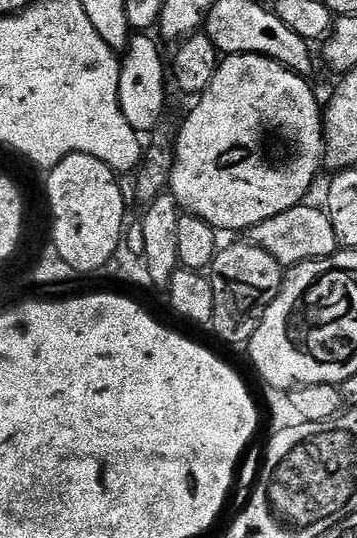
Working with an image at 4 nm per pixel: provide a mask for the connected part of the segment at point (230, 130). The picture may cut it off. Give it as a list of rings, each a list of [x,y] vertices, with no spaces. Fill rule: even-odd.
[[[234,53],[226,56],[220,62],[215,71],[215,79],[205,89],[204,93],[196,98],[197,106],[190,111],[182,123],[181,129],[175,133],[175,152],[173,155],[173,170],[167,189],[177,200],[178,209],[184,211],[188,216],[198,217],[218,231],[224,229],[241,229],[247,231],[263,219],[271,219],[271,215],[283,215],[283,211],[291,211],[291,207],[302,204],[309,193],[309,188],[313,185],[313,180],[317,177],[317,172],[322,172],[325,160],[325,122],[323,120],[322,102],[317,102],[317,97],[313,94],[313,89],[308,85],[306,78],[300,73],[291,71],[283,67],[275,59],[264,57],[258,53]]]

